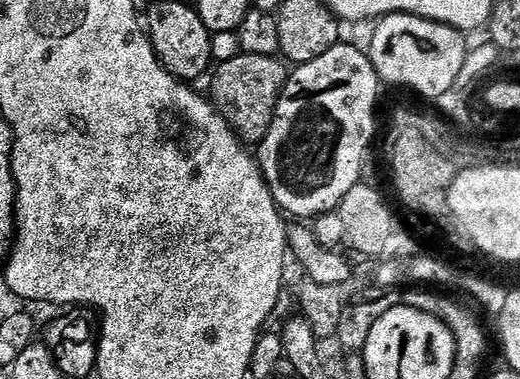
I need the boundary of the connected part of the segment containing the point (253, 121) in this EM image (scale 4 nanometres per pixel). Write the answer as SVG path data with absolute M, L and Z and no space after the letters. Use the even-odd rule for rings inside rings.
M240 52L236 59L221 62L213 70L214 82L211 83L208 93L214 107L222 112L224 119L234 128L239 141L250 147L258 147L272 127L287 76L288 65L285 60Z

